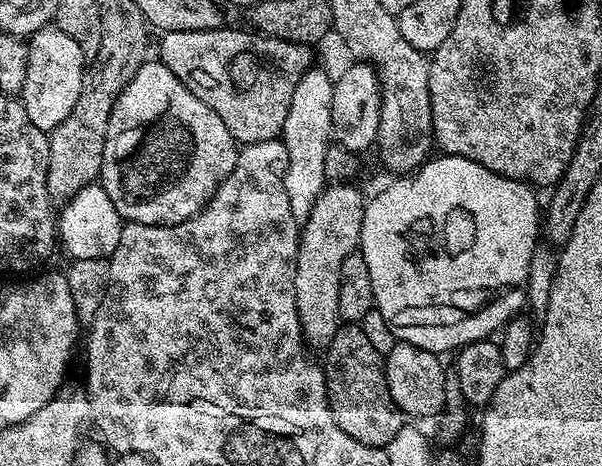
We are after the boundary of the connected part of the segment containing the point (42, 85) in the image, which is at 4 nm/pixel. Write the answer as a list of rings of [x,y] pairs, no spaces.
[[[47,26],[36,30],[29,37],[26,45],[26,73],[20,99],[24,110],[28,110],[28,118],[32,118],[32,126],[49,134],[53,128],[60,126],[60,122],[64,122],[80,94],[83,71],[84,57],[80,46],[76,46],[74,39],[68,38],[64,30]]]

